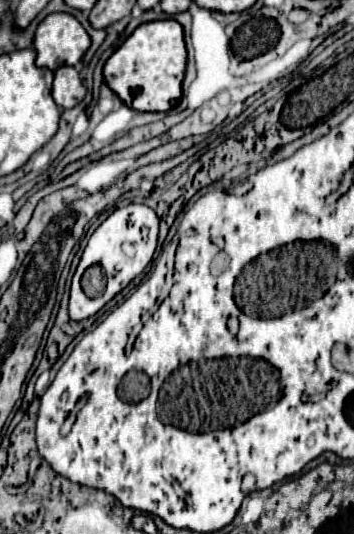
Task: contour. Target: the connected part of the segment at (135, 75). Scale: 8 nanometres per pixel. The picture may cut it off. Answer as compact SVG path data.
M149 21L139 25L127 41L107 59L103 77L109 89L135 111L171 111L181 99L181 83L187 65L183 29L177 21Z

